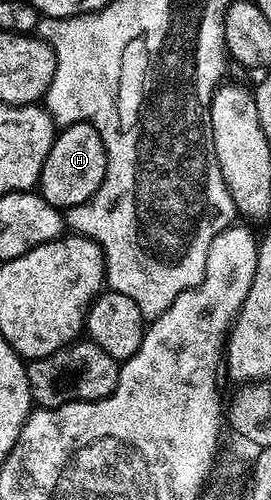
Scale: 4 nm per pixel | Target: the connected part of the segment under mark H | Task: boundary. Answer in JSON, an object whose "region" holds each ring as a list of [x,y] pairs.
{"region":[[[87,122],[69,123],[57,131],[46,154],[38,191],[46,203],[61,210],[85,204],[98,190],[98,186],[102,186],[107,165],[108,151],[98,130],[94,130],[94,126]]]}

